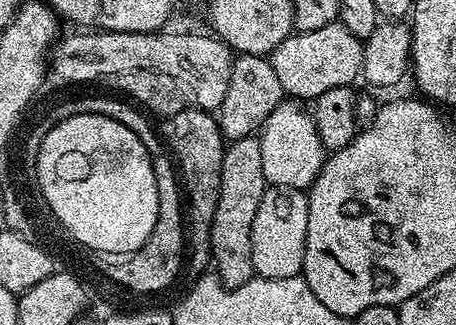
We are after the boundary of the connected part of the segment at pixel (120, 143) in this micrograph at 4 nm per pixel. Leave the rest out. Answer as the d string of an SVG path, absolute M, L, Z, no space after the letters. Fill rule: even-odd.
M80 114L60 121L44 137L33 174L38 177L36 187L49 214L67 219L68 229L76 229L76 234L86 239L82 247L90 251L102 251L98 253L110 257L131 255L148 241L152 225L156 225L156 177L152 173L148 149L144 149L140 137L136 137L128 125L112 121L112 117Z

